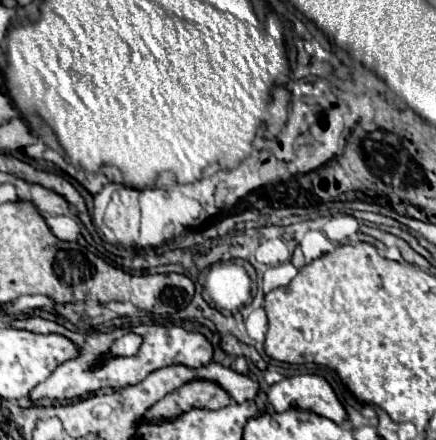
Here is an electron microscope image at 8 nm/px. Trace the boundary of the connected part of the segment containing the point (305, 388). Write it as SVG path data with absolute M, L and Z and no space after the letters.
M317 374L291 376L271 384L271 388L267 390L267 402L271 404L273 412L301 408L305 412L315 412L319 416L325 416L335 424L347 420L347 414L341 402L337 400L335 392L327 384L327 380Z

